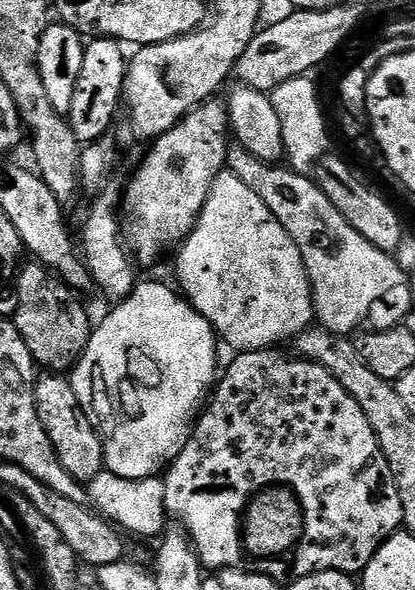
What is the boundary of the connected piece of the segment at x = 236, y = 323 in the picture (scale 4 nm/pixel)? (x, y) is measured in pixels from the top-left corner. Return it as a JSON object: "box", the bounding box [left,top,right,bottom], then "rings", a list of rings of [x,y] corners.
{"box":[177,169,315,352],"rings":[[[224,169],[216,177],[216,181],[208,193],[208,201],[198,218],[198,223],[186,236],[180,250],[182,252],[178,255],[179,284],[177,283],[177,286],[192,306],[214,326],[214,334],[225,346],[227,343],[231,347],[231,352],[264,351],[273,348],[281,339],[293,340],[315,322],[314,294],[310,291],[310,278],[306,275],[306,266],[300,257],[300,249],[296,249],[296,241],[292,241],[292,237],[288,237],[284,225],[271,220],[268,205],[264,205],[264,201],[260,201],[260,197],[256,197],[256,193],[252,193],[252,189],[248,189],[248,185],[244,185],[244,181],[240,181],[240,177],[236,177],[231,171]]]}

